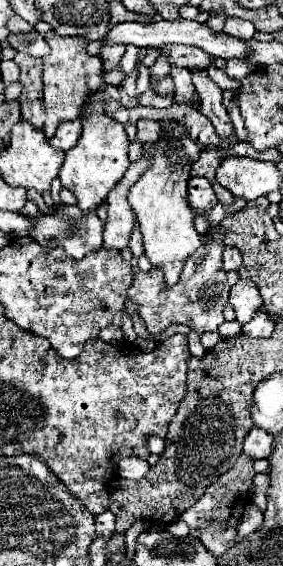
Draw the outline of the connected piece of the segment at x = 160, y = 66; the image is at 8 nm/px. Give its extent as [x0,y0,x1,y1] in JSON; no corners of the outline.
[150,51,170,81]

